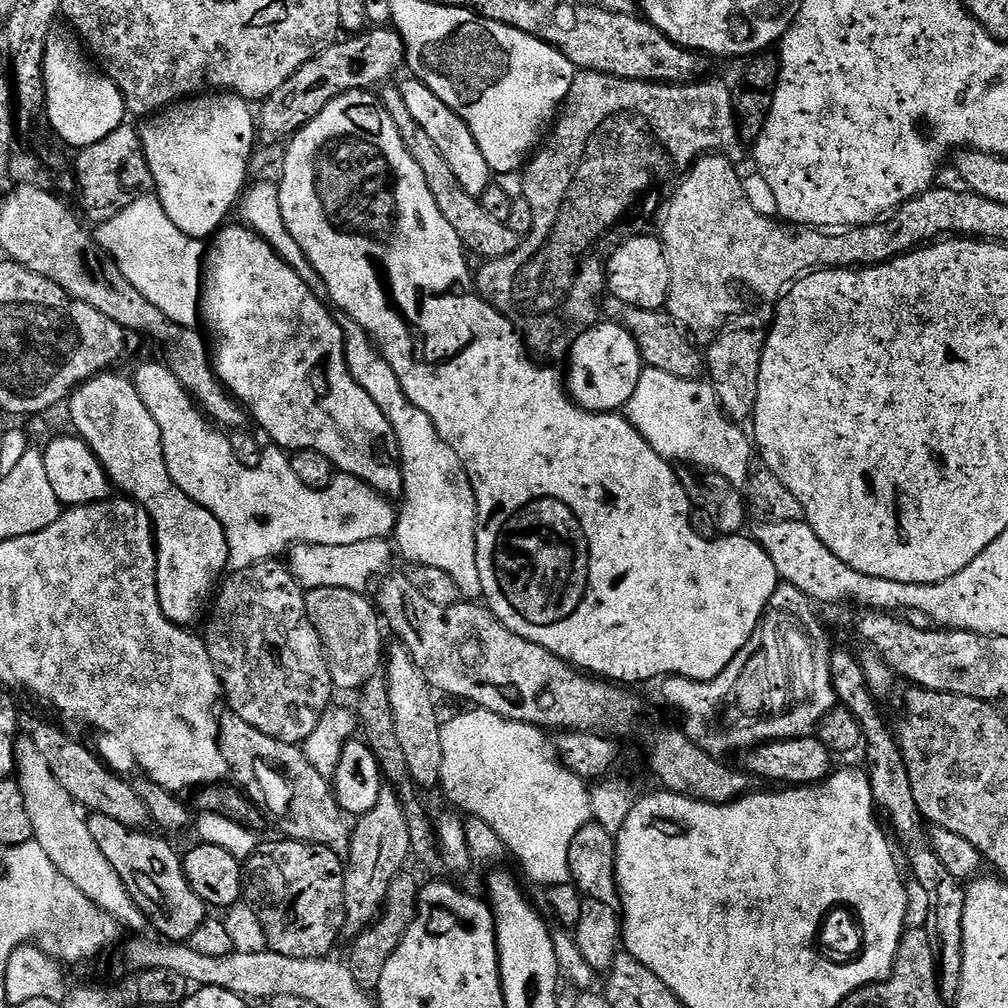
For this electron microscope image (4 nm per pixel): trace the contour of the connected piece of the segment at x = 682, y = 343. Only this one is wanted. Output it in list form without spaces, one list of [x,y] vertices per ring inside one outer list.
[[[609,295],[603,301],[602,316],[605,321],[622,326],[632,335],[647,367],[663,370],[666,374],[674,374],[674,378],[686,378],[687,380],[697,379],[701,375],[701,349],[699,352],[687,340],[689,337],[685,335],[680,325],[668,315],[667,311],[642,310],[638,306],[630,306],[626,302],[622,302],[617,296]]]

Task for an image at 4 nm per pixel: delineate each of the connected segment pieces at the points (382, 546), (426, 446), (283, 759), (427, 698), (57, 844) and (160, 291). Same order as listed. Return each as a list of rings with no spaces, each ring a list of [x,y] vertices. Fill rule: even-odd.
[[[376,539],[376,540],[368,540],[364,542],[356,542],[353,545],[348,546],[318,546],[317,544],[293,544],[291,548],[288,549],[286,553],[286,563],[288,566],[288,569],[292,571],[294,574],[294,578],[298,581],[301,588],[307,590],[310,588],[337,588],[338,590],[350,590],[351,592],[359,592],[361,594],[367,593],[369,590],[368,587],[375,585],[377,581],[379,581],[381,578],[389,575],[390,569],[388,568],[392,564],[392,552],[394,556],[394,548],[392,545],[392,548],[389,541],[387,539]]]
[[[341,315],[339,317],[340,329],[344,335],[344,353],[346,354],[346,362],[350,374],[354,378],[354,382],[358,382],[358,386],[362,386],[362,390],[366,390],[366,394],[370,394],[370,398],[374,398],[374,402],[378,402],[378,410],[382,410],[382,414],[386,414],[386,418],[390,422],[390,426],[396,435],[396,441],[400,447],[400,463],[404,470],[404,495],[402,503],[404,509],[400,512],[400,548],[398,544],[398,552],[405,556],[408,564],[425,564],[426,566],[438,566],[438,570],[446,570],[450,574],[450,578],[454,578],[454,582],[460,585],[460,595],[464,598],[476,598],[482,593],[482,582],[478,578],[478,562],[476,561],[476,495],[472,489],[472,483],[468,481],[468,475],[464,472],[462,462],[458,458],[458,454],[454,454],[454,450],[450,450],[450,446],[446,446],[446,442],[438,434],[438,430],[434,426],[434,422],[430,422],[430,418],[426,414],[422,414],[422,410],[418,410],[418,406],[414,406],[414,402],[410,402],[410,398],[406,398],[406,394],[402,390],[402,384],[398,382],[398,376],[394,374],[394,370],[390,370],[390,366],[380,357],[376,351],[375,344],[372,343],[372,337],[368,336],[362,326],[358,326],[358,322],[354,322],[350,317]]]
[[[228,710],[220,717],[220,749],[226,758],[231,779],[245,796],[281,828],[290,840],[326,846],[341,858],[347,857],[352,841],[352,828],[336,801],[329,777],[318,774],[304,757],[303,747],[270,738],[262,730],[254,730],[242,718]]]
[[[392,642],[386,648],[386,679],[390,694],[390,710],[394,716],[394,734],[398,736],[398,746],[402,746],[402,755],[414,781],[421,789],[439,785],[442,772],[442,734],[440,726],[442,716],[436,713],[436,704],[432,701],[434,690],[426,682],[422,670],[410,658],[410,650],[399,642]]]
[[[20,738],[16,741],[14,779],[20,784],[22,796],[25,798],[26,811],[33,827],[32,839],[38,846],[42,846],[42,850],[46,850],[50,862],[54,862],[54,866],[58,866],[58,870],[66,874],[66,878],[70,878],[70,882],[74,882],[74,886],[78,886],[78,890],[82,890],[82,894],[90,898],[90,902],[106,910],[106,914],[113,916],[127,931],[129,928],[132,934],[143,933],[140,931],[149,927],[148,919],[142,914],[138,902],[130,898],[122,878],[118,878],[118,870],[114,870],[106,854],[98,850],[98,842],[90,838],[85,813],[70,798],[70,794],[62,790],[58,778],[50,774],[46,758],[42,758],[38,746],[31,738]]]
[[[155,194],[138,198],[122,213],[124,220],[124,260],[122,271],[125,278],[146,298],[174,322],[183,328],[196,328],[201,319],[200,293],[202,291],[202,265],[206,259],[203,239],[188,237],[174,226],[167,217],[162,202]]]

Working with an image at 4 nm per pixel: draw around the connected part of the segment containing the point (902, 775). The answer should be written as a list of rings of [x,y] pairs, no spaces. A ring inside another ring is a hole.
[[[833,651],[828,658],[829,678],[832,684],[831,695],[837,696],[839,707],[845,708],[853,715],[860,727],[862,737],[862,753],[864,752],[863,771],[868,774],[870,782],[870,790],[872,791],[873,805],[882,813],[886,819],[892,823],[892,828],[896,831],[898,839],[904,843],[904,848],[908,851],[908,864],[912,867],[912,876],[916,879],[916,884],[924,895],[928,903],[928,920],[923,928],[929,934],[930,946],[933,950],[938,977],[936,984],[940,987],[940,996],[945,1002],[955,1001],[958,994],[958,986],[960,985],[960,974],[962,972],[962,910],[964,909],[964,888],[961,881],[954,878],[954,874],[950,874],[950,870],[946,870],[946,866],[942,866],[942,862],[938,862],[938,856],[934,854],[932,845],[926,839],[926,821],[920,815],[918,806],[914,802],[914,790],[910,790],[910,778],[906,774],[906,766],[904,759],[900,753],[900,745],[896,743],[896,737],[890,724],[884,721],[884,716],[880,713],[877,697],[873,696],[866,676],[864,667],[848,652]]]

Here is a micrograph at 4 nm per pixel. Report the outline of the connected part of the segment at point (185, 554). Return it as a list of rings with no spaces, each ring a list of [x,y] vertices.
[[[109,370],[87,380],[71,393],[66,409],[68,408],[69,414],[72,415],[72,424],[76,427],[73,428],[75,435],[79,436],[98,458],[109,480],[119,491],[120,488],[124,491],[121,493],[127,499],[133,500],[142,510],[146,510],[146,514],[152,519],[152,530],[156,538],[156,585],[162,614],[166,614],[170,622],[192,626],[200,615],[200,619],[205,615],[210,604],[207,592],[211,593],[221,583],[228,568],[228,539],[222,522],[218,522],[218,518],[214,518],[210,510],[188,497],[170,478],[170,470],[166,466],[162,450],[162,430],[158,430],[154,414],[146,410],[146,402],[138,398],[135,383],[129,377],[127,380],[118,373],[119,371]]]

